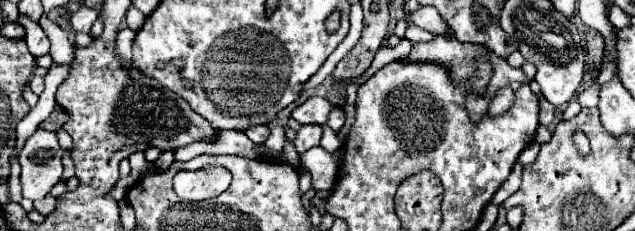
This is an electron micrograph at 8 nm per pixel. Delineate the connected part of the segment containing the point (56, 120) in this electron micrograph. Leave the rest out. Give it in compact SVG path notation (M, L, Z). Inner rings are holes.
M58 108L58 112L56 112L56 114L50 114L50 118L40 124L40 128L42 128L42 130L56 130L56 128L60 128L66 120L68 120L66 112L64 112L62 108Z

